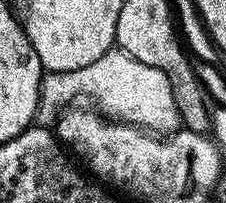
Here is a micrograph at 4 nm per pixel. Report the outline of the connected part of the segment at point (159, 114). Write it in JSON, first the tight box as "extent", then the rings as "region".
{"extent":[35,49,181,133],"region":[[[113,49],[102,53],[98,61],[90,61],[90,65],[82,65],[82,69],[47,72],[40,83],[35,122],[51,128],[59,119],[60,112],[83,100],[80,99],[83,95],[104,118],[117,123],[143,127],[149,133],[175,133],[181,130],[178,105],[174,105],[174,93],[170,89],[170,81],[166,81],[166,73],[162,73],[162,69],[142,65],[142,61],[134,61],[134,57],[125,51]]]}

